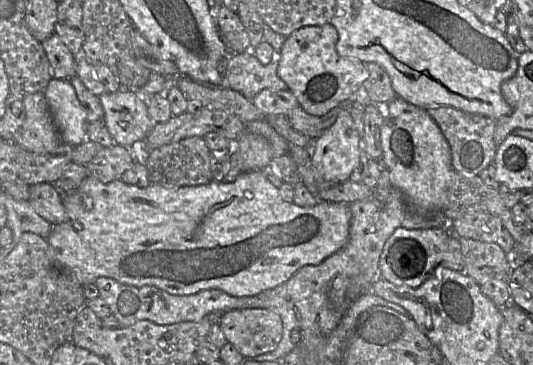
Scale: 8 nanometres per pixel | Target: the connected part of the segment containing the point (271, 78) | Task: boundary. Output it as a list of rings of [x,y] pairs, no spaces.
[[[252,51],[231,54],[222,66],[223,75],[219,86],[236,90],[251,99],[263,89],[288,90],[278,76],[278,52],[271,63],[263,65]]]

